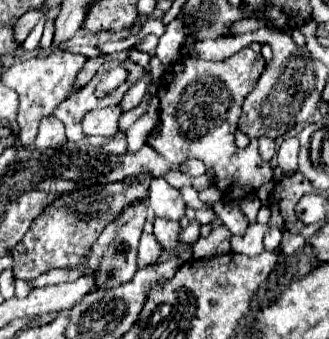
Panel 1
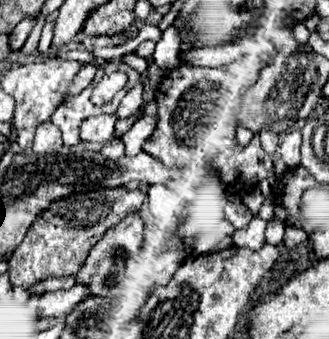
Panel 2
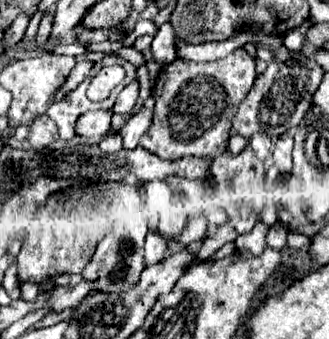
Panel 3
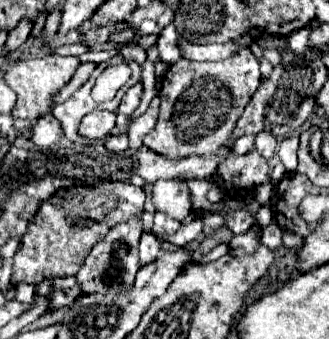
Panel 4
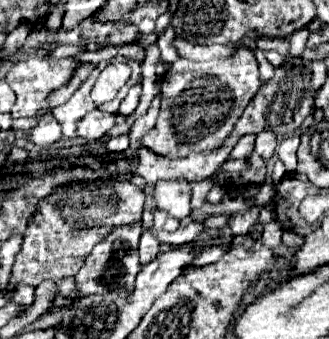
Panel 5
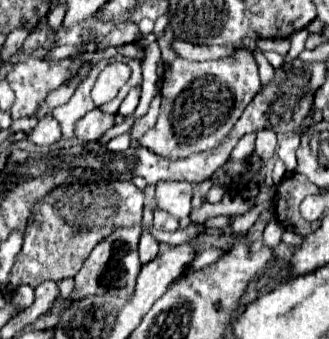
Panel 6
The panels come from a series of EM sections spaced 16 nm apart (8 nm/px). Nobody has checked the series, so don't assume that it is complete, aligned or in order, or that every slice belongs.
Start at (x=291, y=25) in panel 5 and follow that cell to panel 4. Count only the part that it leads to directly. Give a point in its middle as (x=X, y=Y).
(x=208, y=15)

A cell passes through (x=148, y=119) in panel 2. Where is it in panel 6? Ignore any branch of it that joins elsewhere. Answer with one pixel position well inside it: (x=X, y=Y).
(x=142, y=126)

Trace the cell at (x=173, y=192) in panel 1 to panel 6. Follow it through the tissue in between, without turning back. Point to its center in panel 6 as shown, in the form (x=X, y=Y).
(x=176, y=198)

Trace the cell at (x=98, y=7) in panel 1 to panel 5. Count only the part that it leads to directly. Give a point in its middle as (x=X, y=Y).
(x=117, y=9)

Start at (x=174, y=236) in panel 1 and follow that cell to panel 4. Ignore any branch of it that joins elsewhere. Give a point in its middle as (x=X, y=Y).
(x=164, y=226)

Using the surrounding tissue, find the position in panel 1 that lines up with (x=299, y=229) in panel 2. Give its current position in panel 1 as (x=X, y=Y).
(x=296, y=235)

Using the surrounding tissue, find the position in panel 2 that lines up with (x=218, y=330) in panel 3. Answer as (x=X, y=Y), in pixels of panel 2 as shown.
(x=216, y=324)

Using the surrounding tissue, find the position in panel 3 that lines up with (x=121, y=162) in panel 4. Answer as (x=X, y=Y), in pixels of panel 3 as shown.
(x=116, y=162)

